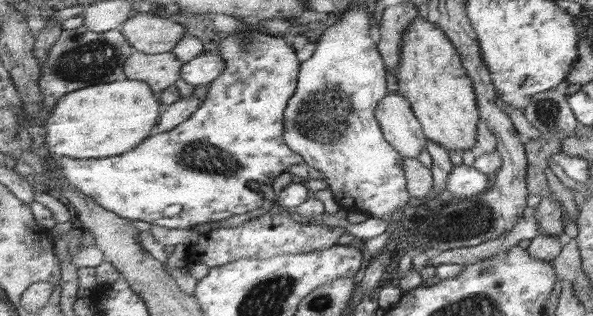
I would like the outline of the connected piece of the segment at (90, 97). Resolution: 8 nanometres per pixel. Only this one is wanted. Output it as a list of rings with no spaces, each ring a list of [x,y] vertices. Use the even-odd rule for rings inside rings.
[[[129,78],[107,84],[94,84],[93,86],[70,92],[59,99],[54,106],[50,117],[45,120],[46,145],[53,155],[77,159],[104,159],[110,156],[119,156],[141,145],[150,134],[153,134],[159,116],[169,105],[159,100],[159,94],[143,80]]]

